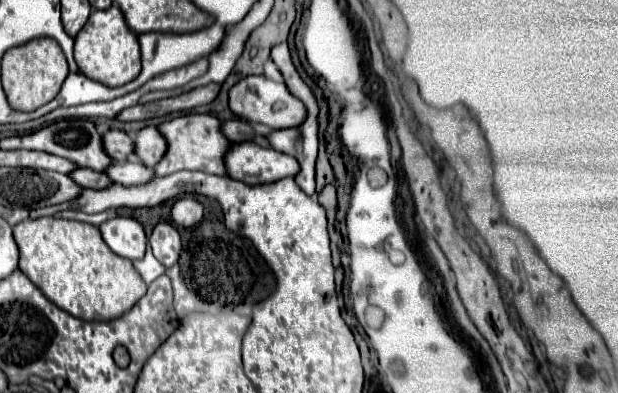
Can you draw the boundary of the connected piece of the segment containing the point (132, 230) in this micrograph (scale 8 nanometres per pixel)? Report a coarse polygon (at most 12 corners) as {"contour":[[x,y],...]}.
{"contour":[[117,216],[99,229],[113,253],[145,255],[147,237],[135,219]]}

